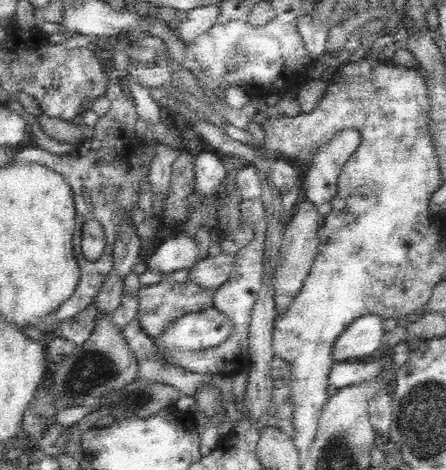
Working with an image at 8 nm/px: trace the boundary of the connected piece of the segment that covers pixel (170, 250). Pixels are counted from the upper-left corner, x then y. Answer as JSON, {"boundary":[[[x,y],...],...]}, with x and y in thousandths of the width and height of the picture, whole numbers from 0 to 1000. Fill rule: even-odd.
{"boundary":[[[395,498],[370,509],[354,528],[345,530],[330,574],[381,585],[392,577],[426,572],[444,555],[444,523],[435,504]]]}

